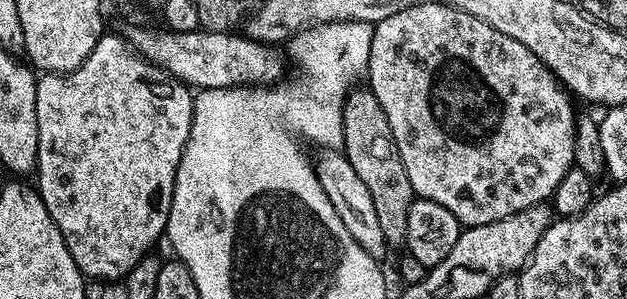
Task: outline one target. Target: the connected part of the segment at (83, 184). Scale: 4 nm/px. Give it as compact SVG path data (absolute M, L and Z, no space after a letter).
M107 32L99 39L93 52L71 74L44 73L35 84L35 99L37 100L37 132L39 133L39 161L37 175L39 186L37 193L49 216L57 224L65 244L69 248L69 256L77 264L79 271L91 280L108 280L107 278L126 279L127 273L135 267L142 258L148 257L147 248L158 238L164 237L167 229L167 217L171 207L171 197L175 187L175 173L181 152L187 143L189 128L191 127L191 108L193 94L181 82L166 80L167 82L154 82L147 78L147 73L152 73L150 62L139 57L126 42L116 33Z

